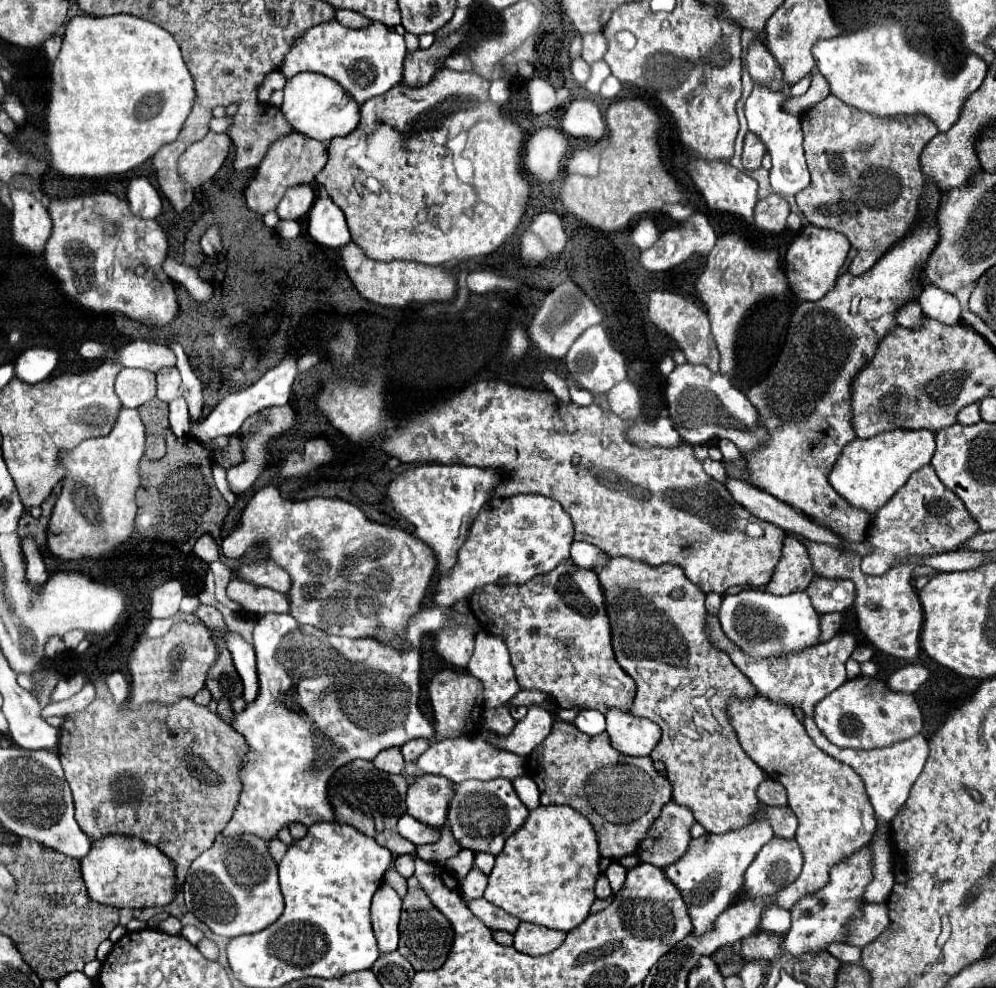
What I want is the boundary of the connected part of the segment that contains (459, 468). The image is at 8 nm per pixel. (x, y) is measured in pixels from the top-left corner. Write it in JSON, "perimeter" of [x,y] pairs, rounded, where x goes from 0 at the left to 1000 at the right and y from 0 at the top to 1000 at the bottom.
{"perimeter":[[[425,470],[425,472],[413,474],[413,476],[401,480],[399,484],[395,484],[393,490],[389,490],[389,502],[395,510],[395,514],[405,524],[413,526],[413,530],[417,532],[417,543],[435,557],[437,567],[439,567],[439,571],[437,571],[439,581],[451,581],[459,569],[459,559],[471,540],[471,532],[477,526],[477,520],[481,520],[481,516],[493,506],[493,496],[501,488],[503,488],[503,480],[499,476],[465,472],[465,470],[453,470],[453,472],[449,472],[449,470]]]}

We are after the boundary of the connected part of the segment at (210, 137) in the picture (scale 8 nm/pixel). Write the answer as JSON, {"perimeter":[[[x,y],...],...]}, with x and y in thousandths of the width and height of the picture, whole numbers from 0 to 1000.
{"perimeter":[[[210,134],[204,142],[192,146],[180,160],[180,176],[196,192],[212,182],[224,168],[232,152],[232,140],[228,136]]]}

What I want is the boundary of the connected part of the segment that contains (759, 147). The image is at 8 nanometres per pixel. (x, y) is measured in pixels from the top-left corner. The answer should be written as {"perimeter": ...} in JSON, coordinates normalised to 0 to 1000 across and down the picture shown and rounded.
{"perimeter":[[[754,134],[748,138],[748,148],[746,148],[746,168],[748,172],[758,172],[764,168],[766,156],[769,156],[769,150],[762,140],[758,140]]]}

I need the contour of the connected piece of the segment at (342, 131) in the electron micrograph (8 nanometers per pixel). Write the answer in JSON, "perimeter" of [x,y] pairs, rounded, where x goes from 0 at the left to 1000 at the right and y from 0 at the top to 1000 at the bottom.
{"perimeter":[[[312,73],[298,75],[286,85],[286,101],[282,113],[296,134],[316,140],[324,146],[332,144],[338,138],[352,136],[360,123],[358,103],[352,101],[352,97],[338,83],[332,83],[332,79],[324,79],[324,75]]]}

